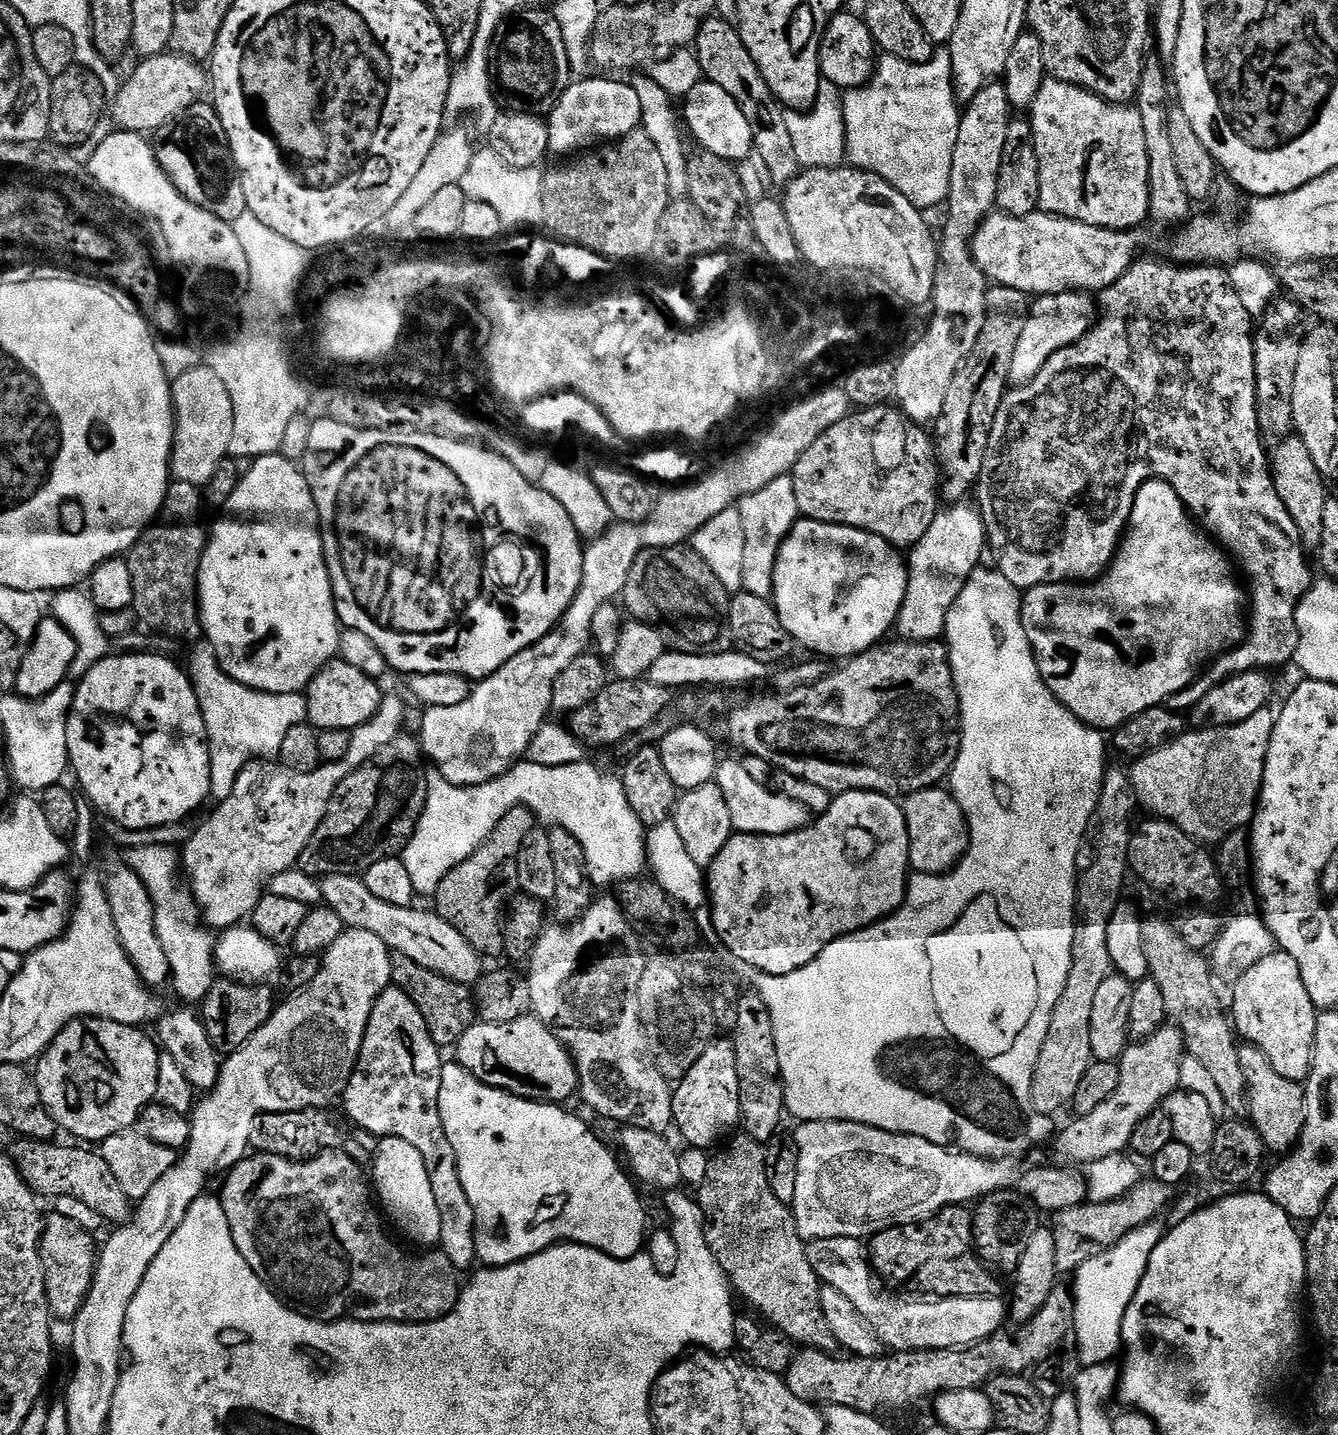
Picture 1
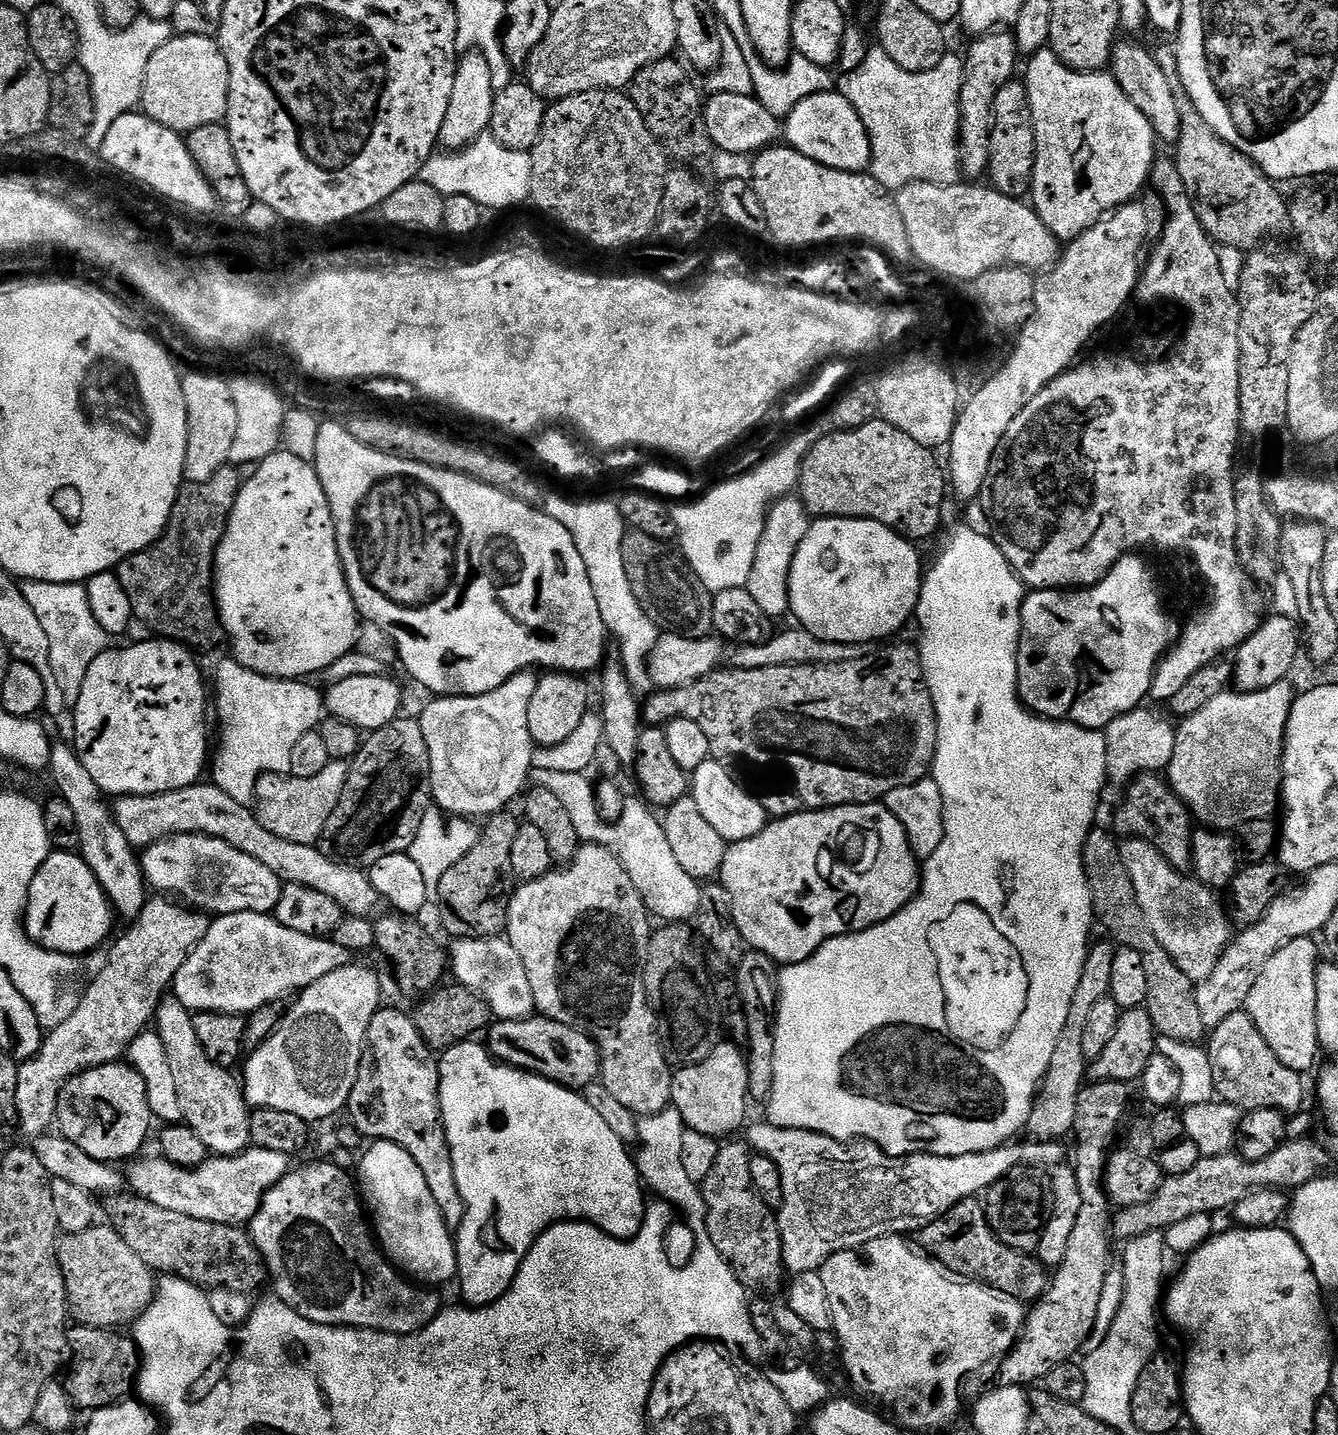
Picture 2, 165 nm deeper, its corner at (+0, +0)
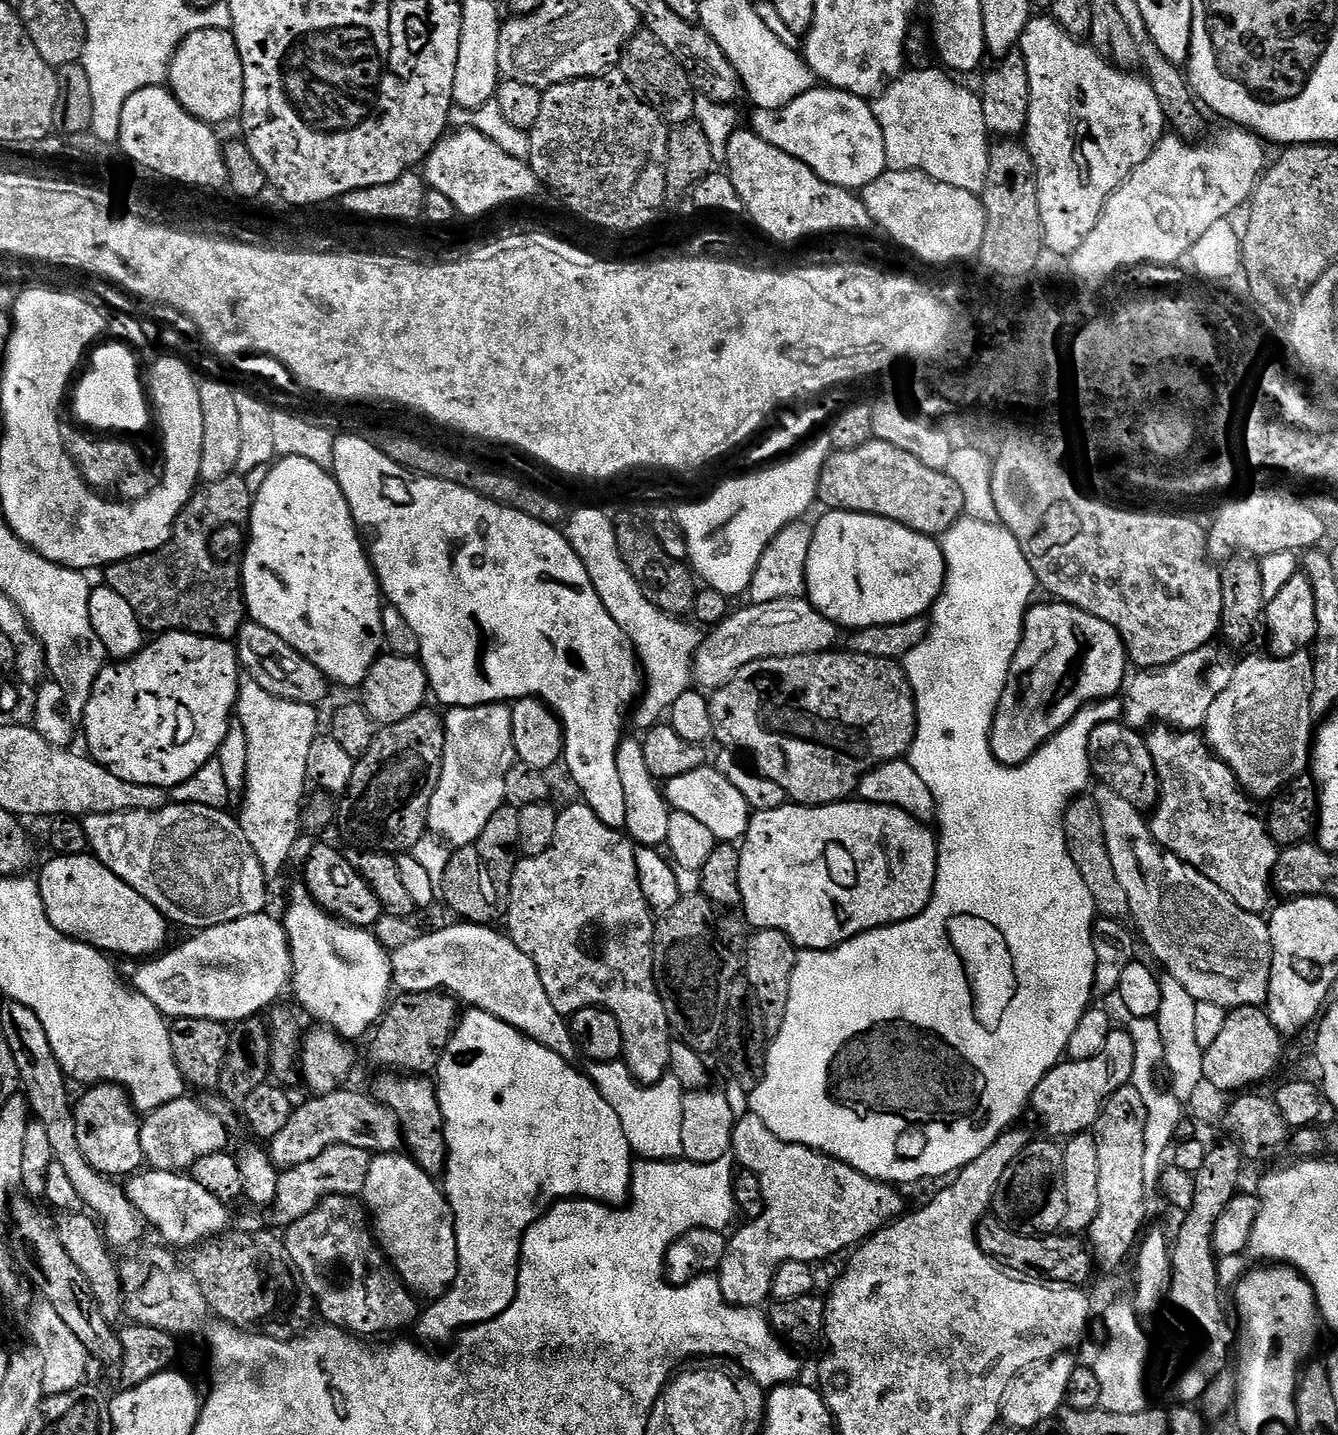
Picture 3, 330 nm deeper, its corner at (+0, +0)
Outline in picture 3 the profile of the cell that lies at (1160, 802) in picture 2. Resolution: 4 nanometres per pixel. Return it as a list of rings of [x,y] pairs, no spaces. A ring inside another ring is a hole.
[[[1120,720],[1106,722],[1090,734],[1090,766],[1092,775],[1103,787],[1114,790],[1114,794],[1126,798],[1135,808],[1151,810],[1160,798],[1160,783],[1156,778],[1156,767],[1148,749],[1147,739],[1137,729],[1128,727]]]

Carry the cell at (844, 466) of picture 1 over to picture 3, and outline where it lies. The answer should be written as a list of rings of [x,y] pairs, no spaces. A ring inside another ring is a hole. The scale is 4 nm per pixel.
[[[875,438],[858,446],[858,450],[833,451],[829,455],[824,469],[820,471],[818,500],[828,510],[881,516],[933,538],[943,537],[965,515],[962,490],[958,490],[954,478],[950,478],[947,471],[930,470],[930,466],[922,466],[922,462],[918,462],[918,458],[914,458],[912,454],[906,454],[906,450],[898,450],[896,446]]]

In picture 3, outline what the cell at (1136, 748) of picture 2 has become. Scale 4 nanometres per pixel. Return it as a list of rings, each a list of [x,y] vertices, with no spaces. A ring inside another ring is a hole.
[[[1215,643],[1202,646],[1165,668],[1133,671],[1122,689],[1123,723],[1137,730],[1148,730],[1154,722],[1163,722],[1181,732],[1200,732],[1210,714],[1210,706],[1214,706],[1214,698],[1230,686],[1238,663],[1231,651],[1219,652],[1216,647]]]

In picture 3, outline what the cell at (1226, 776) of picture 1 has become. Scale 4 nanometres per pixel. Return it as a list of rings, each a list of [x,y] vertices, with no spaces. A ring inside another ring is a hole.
[[[1307,651],[1292,656],[1248,656],[1241,659],[1234,670],[1234,678],[1210,706],[1202,735],[1214,755],[1228,766],[1241,788],[1253,798],[1271,798],[1285,788],[1300,772],[1309,767],[1310,753],[1314,743],[1314,717],[1312,695],[1314,694],[1314,670],[1312,658]]]

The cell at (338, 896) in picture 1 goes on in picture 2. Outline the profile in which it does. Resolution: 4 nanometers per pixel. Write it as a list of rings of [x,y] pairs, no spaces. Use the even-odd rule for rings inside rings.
[[[197,782],[182,790],[170,790],[157,796],[117,796],[111,810],[118,826],[122,826],[122,834],[126,834],[126,842],[130,842],[137,850],[146,849],[155,840],[165,840],[168,836],[201,832],[222,838],[222,842],[230,842],[230,846],[242,850],[242,854],[250,854],[250,858],[258,858],[258,862],[274,870],[281,881],[310,886],[312,890],[329,895],[349,917],[371,917],[372,911],[382,904],[365,869],[331,860],[316,844],[278,838],[278,834],[272,834],[266,830],[266,826],[262,826],[249,805],[234,802],[226,790],[214,783]]]

